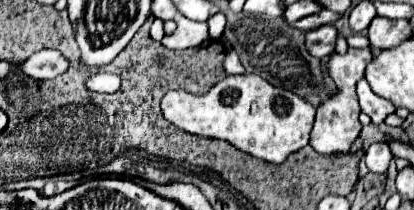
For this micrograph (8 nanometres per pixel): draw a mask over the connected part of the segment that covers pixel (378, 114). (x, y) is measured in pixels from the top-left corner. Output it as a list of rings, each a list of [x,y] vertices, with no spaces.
[[[364,78],[358,82],[358,100],[360,100],[360,110],[368,114],[372,118],[372,124],[376,126],[382,124],[388,114],[394,114],[394,104],[376,96]]]

